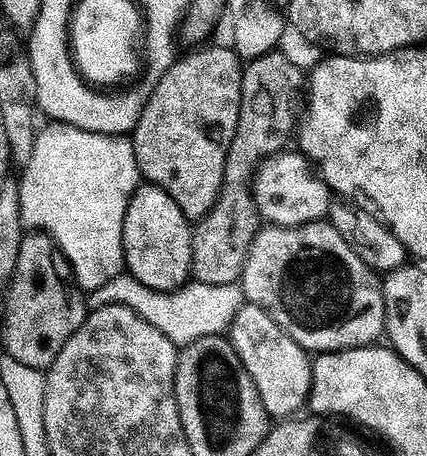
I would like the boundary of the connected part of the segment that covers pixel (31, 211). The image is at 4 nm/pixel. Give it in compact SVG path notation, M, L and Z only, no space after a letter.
M54 121L46 125L48 127L40 126L36 130L33 157L25 167L27 176L19 183L21 221L28 232L48 235L59 246L75 275L75 284L80 291L90 293L101 289L101 285L109 285L113 277L124 274L125 209L129 209L129 201L141 185L137 157L127 135L89 133L68 123Z

